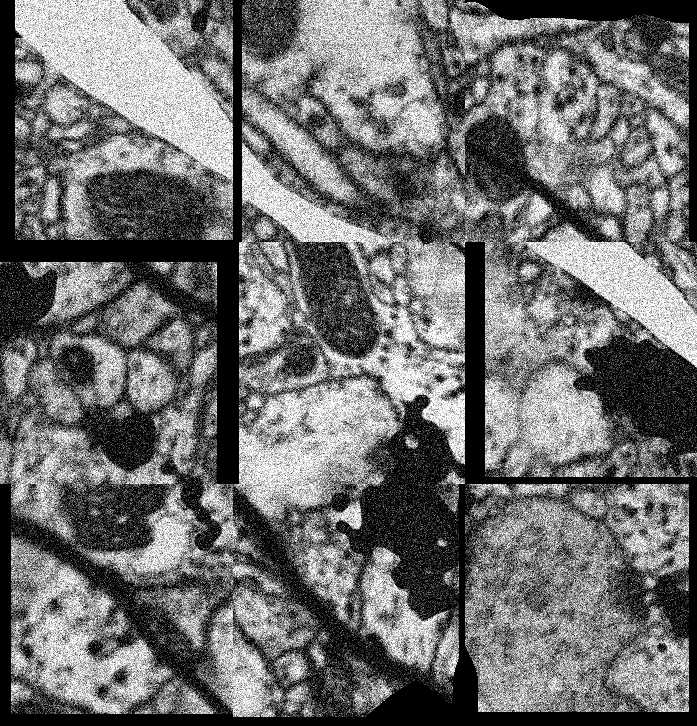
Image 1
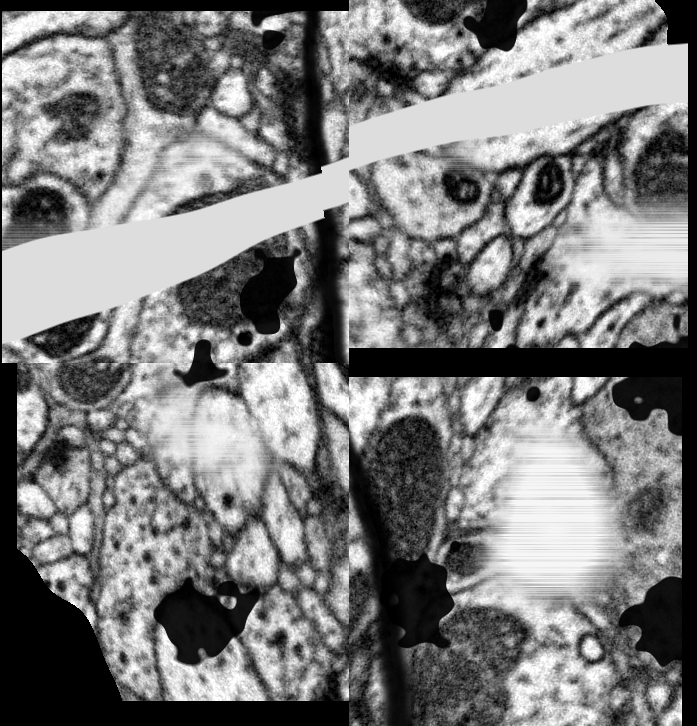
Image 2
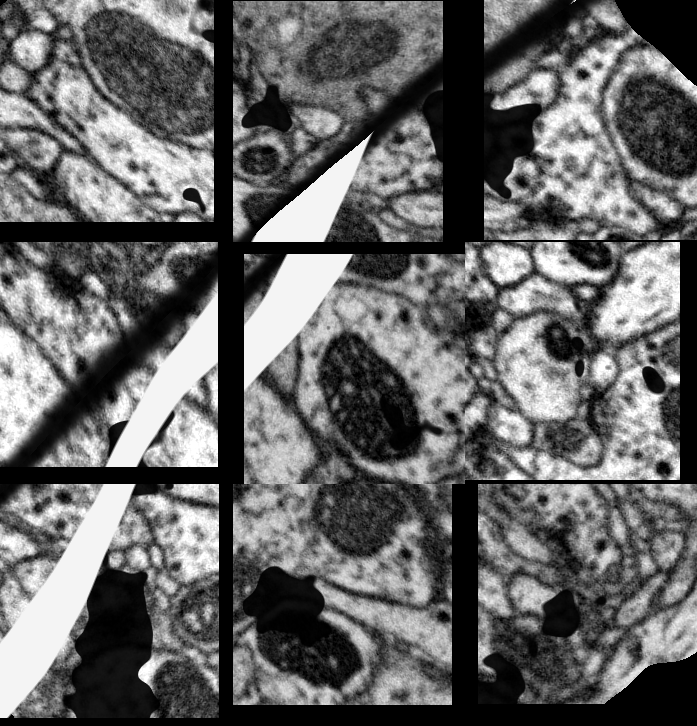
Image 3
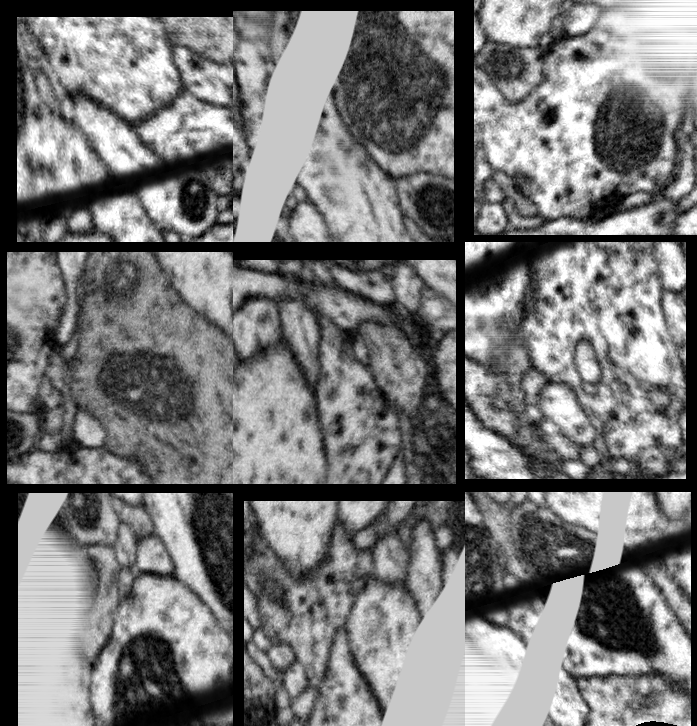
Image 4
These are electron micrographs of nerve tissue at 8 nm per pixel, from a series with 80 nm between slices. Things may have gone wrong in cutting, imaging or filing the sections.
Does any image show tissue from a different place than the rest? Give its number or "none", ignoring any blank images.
none

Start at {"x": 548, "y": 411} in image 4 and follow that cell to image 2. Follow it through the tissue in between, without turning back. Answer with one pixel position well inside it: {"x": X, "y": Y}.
{"x": 231, "y": 96}

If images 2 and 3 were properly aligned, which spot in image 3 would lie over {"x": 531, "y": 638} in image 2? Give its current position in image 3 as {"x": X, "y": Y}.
{"x": 200, "y": 53}

